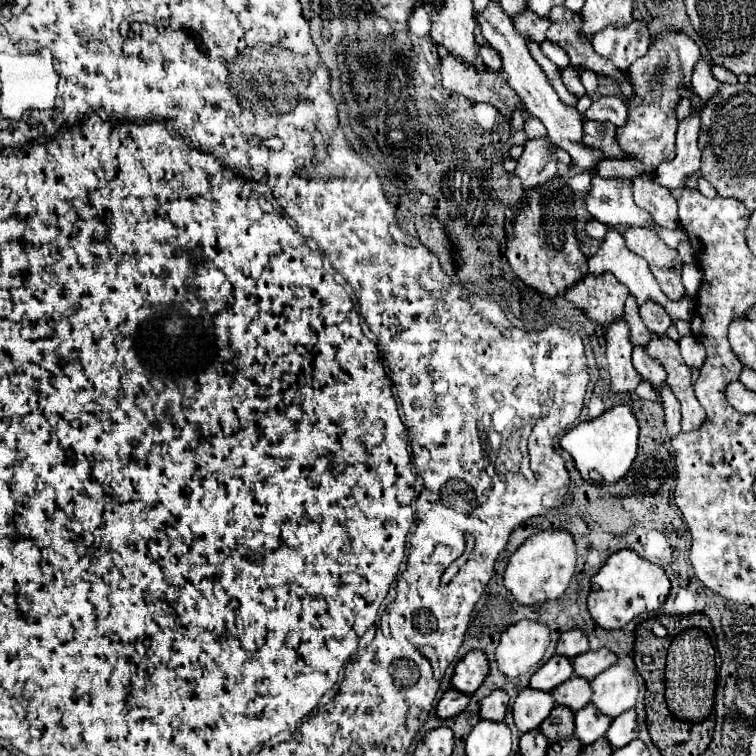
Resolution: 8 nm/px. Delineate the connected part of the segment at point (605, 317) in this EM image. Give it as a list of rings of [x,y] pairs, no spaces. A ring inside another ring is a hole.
[[[609,272],[605,276],[585,276],[581,282],[573,284],[565,298],[579,306],[583,312],[587,312],[593,320],[599,324],[611,324],[619,316],[623,316],[625,298],[629,292],[625,292],[625,286]]]

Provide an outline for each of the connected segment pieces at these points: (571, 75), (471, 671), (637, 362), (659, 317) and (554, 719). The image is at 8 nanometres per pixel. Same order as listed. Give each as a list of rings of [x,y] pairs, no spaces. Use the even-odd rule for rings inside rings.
[[[573,66],[561,70],[561,80],[563,80],[565,88],[567,88],[575,98],[581,98],[581,96],[587,94],[585,88],[583,88],[583,84],[581,84],[581,74],[583,74],[583,72],[585,72],[585,68],[573,68]]]
[[[471,650],[467,652],[461,662],[455,666],[455,674],[451,680],[451,686],[457,688],[459,692],[473,694],[485,676],[489,674],[489,660],[483,650]]]
[[[635,346],[635,350],[633,350],[633,366],[641,374],[641,378],[649,380],[657,390],[663,386],[665,370],[661,368],[661,364],[657,364],[657,360],[653,360],[653,356],[649,356],[645,352],[645,346]]]
[[[647,300],[647,302],[639,308],[639,314],[641,314],[643,324],[645,324],[651,332],[655,332],[655,334],[665,334],[667,328],[673,324],[671,318],[669,318],[669,314],[667,314],[661,306],[657,306],[657,302],[653,302],[653,300]]]
[[[555,706],[553,712],[545,718],[545,724],[541,724],[541,732],[547,736],[547,740],[571,738],[571,734],[573,734],[573,710]]]

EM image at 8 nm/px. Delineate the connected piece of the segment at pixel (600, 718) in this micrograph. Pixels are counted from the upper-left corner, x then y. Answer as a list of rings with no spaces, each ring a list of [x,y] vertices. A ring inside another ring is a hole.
[[[587,704],[585,708],[575,712],[575,736],[583,744],[593,744],[595,740],[605,736],[611,722],[613,722],[611,716],[605,716],[601,712],[597,712],[597,708]]]

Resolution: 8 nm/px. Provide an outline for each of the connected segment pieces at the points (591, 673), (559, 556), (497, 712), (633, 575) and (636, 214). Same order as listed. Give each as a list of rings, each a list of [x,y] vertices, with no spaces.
[[[599,648],[595,652],[585,652],[573,658],[573,668],[577,676],[583,676],[587,680],[593,680],[597,674],[601,674],[605,668],[613,666],[617,662],[617,654],[609,648]]]
[[[563,528],[543,530],[529,536],[509,558],[509,564],[505,568],[505,586],[521,604],[553,600],[567,590],[575,574],[575,566],[577,566],[577,544],[573,534]]]
[[[495,690],[487,698],[481,700],[481,718],[485,720],[503,720],[507,712],[509,694],[505,690]]]
[[[625,548],[611,554],[601,570],[591,578],[587,608],[601,628],[623,628],[643,612],[657,612],[667,600],[669,590],[671,582],[661,566],[647,562],[635,550]]]
[[[593,178],[591,192],[587,194],[587,210],[593,218],[605,224],[639,224],[653,222],[651,214],[639,208],[633,200],[633,184],[629,178],[605,180]]]

